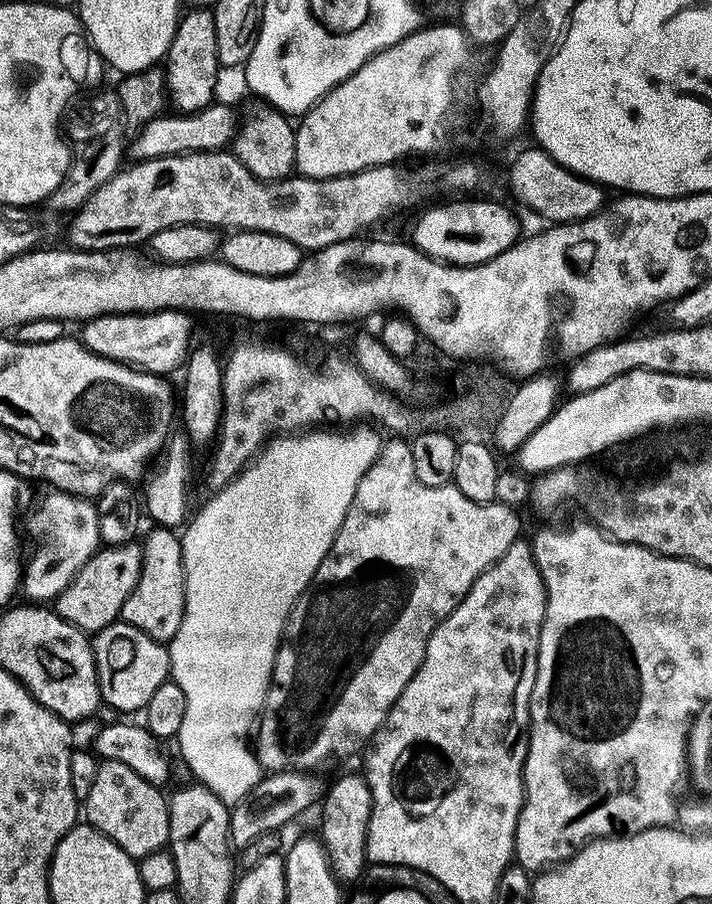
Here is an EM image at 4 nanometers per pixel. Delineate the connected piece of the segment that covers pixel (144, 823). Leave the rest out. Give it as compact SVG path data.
M105 760L99 765L96 777L92 780L92 789L86 796L86 820L91 827L97 828L106 838L113 840L127 856L139 862L155 852L165 851L171 838L171 814L169 812L169 797L160 793L157 785L151 784L146 778L134 774L130 766L122 766L117 760Z

